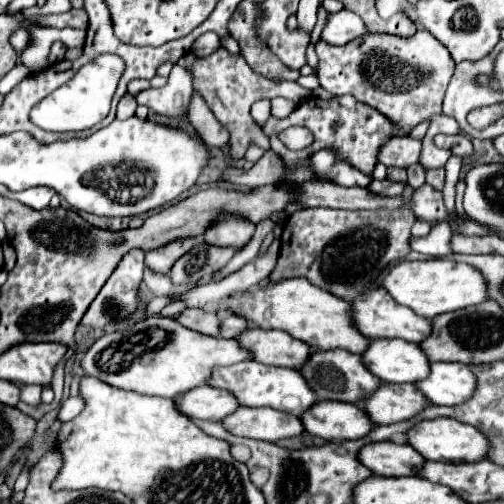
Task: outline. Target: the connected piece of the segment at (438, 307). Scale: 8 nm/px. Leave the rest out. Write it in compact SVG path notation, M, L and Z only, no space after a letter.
M450 259L400 261L386 273L380 287L384 287L398 305L410 307L416 315L426 319L486 301L486 283L480 271L466 263L456 263Z

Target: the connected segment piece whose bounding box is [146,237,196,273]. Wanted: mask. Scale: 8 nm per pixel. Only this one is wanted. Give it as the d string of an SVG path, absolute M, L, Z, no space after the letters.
M186 237L186 239L176 239L176 241L170 241L158 249L150 249L146 253L146 265L152 269L152 271L158 271L158 273L168 273L170 267L176 263L176 259L180 259L188 249L192 249L196 243L194 237Z

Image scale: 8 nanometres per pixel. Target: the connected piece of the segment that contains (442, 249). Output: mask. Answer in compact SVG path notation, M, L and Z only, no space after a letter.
M438 223L432 227L432 231L426 237L412 237L410 247L412 251L430 255L430 257L448 257L452 253L452 247L448 247L448 239L452 237L452 231L448 225Z

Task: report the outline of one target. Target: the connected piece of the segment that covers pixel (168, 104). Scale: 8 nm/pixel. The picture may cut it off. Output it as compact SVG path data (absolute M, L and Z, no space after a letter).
M174 65L168 83L160 89L148 89L136 95L138 105L146 105L150 111L156 115L164 117L182 117L188 121L188 105L192 97L192 83L190 83L190 73Z

